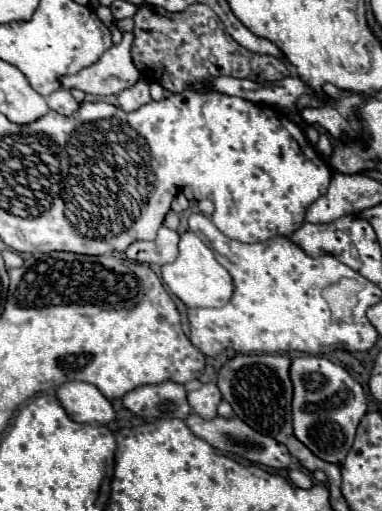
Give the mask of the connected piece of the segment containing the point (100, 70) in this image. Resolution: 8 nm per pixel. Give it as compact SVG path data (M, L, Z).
M123 34L123 40L111 46L99 62L83 68L81 72L63 78L65 88L81 88L87 94L119 94L125 88L135 86L141 80L141 72L131 60L133 34Z

